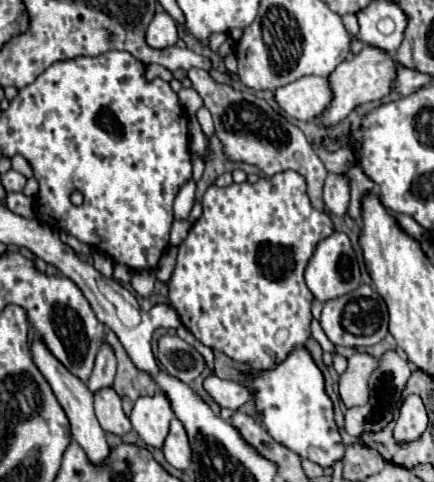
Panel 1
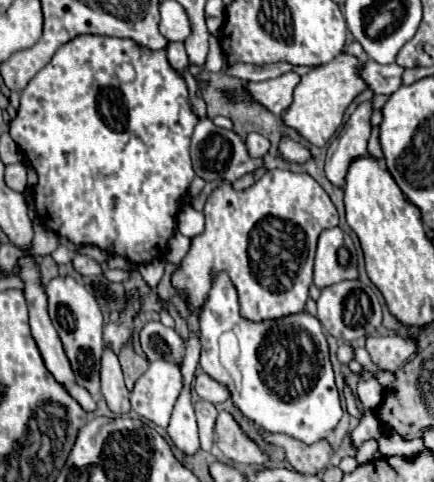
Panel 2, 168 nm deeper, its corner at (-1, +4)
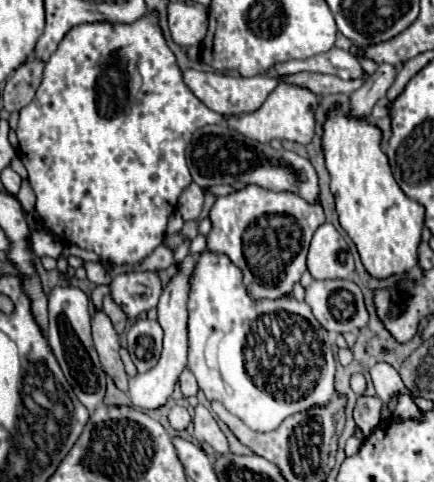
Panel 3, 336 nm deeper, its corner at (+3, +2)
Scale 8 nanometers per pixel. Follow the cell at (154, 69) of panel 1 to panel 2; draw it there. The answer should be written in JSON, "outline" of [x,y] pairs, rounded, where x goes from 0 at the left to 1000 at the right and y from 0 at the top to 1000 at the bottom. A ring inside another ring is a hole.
{"outline":[[[394,87],[385,95],[385,120],[394,129],[394,137],[412,149],[431,145],[435,141],[435,116],[426,108],[426,91],[422,87]]]}

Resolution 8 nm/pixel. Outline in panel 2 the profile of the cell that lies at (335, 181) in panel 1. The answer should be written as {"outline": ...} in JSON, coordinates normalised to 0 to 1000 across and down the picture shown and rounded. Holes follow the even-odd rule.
{"outline":[[[859,207],[832,212],[790,257],[790,270],[776,278],[776,286],[758,299],[749,357],[772,386],[795,386],[795,349],[804,349],[804,332],[813,332],[813,324],[841,324],[855,278],[855,237]]]}

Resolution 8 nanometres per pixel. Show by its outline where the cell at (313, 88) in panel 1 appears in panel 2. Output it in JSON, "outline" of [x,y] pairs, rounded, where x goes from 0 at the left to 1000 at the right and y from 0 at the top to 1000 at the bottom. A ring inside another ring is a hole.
{"outline":[[[661,149],[624,166],[569,170],[569,195],[578,199],[578,207],[611,220],[620,232],[652,237],[675,207],[675,183],[684,178],[689,162],[694,158],[684,158],[680,149]]]}

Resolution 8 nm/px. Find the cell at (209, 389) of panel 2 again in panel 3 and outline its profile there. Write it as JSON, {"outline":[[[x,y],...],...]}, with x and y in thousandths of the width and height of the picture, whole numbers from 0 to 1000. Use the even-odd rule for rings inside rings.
{"outline":[[[422,768],[422,776],[412,780],[412,801],[417,801],[417,813],[422,813],[426,826],[454,822],[454,813],[459,813],[454,788],[445,784],[445,772],[440,768]]]}

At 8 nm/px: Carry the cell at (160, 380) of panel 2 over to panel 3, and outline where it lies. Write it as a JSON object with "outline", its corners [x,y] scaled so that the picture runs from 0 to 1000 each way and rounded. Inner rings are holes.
{"outline":[[[431,531],[426,544],[417,548],[417,560],[394,577],[394,585],[371,610],[371,622],[362,631],[362,651],[366,651],[362,664],[380,689],[376,730],[362,759],[353,759],[353,768],[339,768],[334,776],[316,776],[297,788],[297,830],[302,830],[302,842],[311,846],[325,846],[325,851],[376,846],[385,830],[394,826],[422,763],[431,759],[431,606],[435,606],[435,568],[445,564],[445,552],[449,552],[449,539]]]}

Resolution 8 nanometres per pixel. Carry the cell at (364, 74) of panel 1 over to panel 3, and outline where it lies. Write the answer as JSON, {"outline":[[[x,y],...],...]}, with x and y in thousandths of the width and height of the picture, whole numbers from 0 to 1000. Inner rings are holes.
{"outline":[[[652,170],[620,195],[611,216],[592,232],[532,241],[528,261],[592,295],[620,295],[629,286],[643,286],[643,290],[712,299],[721,295],[721,282],[726,282],[726,224],[717,216],[735,216],[730,195],[721,195],[717,187],[703,187],[703,178],[675,178]]]}

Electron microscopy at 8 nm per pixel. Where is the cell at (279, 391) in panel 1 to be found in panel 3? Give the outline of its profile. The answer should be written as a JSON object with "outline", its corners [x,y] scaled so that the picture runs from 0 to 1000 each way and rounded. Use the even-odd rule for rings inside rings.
{"outline":[[[468,523],[454,539],[454,560],[445,577],[435,577],[435,768],[449,776],[459,805],[477,822],[477,830],[505,830],[532,859],[555,867],[578,892],[592,896],[629,896],[661,863],[717,851],[721,842],[753,842],[767,826],[767,776],[772,776],[772,743],[763,730],[763,710],[753,685],[730,668],[717,639],[703,627],[684,627],[675,614],[657,614],[643,622],[597,622],[583,627],[555,585],[555,560],[514,527]]]}

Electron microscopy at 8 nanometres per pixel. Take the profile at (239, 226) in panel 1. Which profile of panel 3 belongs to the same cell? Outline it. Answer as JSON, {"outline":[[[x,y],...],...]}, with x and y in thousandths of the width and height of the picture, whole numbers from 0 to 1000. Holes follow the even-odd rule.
{"outline":[[[565,386],[528,407],[495,415],[486,440],[486,481],[477,485],[477,519],[491,527],[518,527],[528,539],[560,564],[565,598],[583,622],[634,622],[675,606],[675,593],[689,585],[694,568],[707,560],[707,519],[721,481],[749,461],[749,440],[740,419],[703,419],[689,402],[675,398],[634,398],[601,386]]]}

